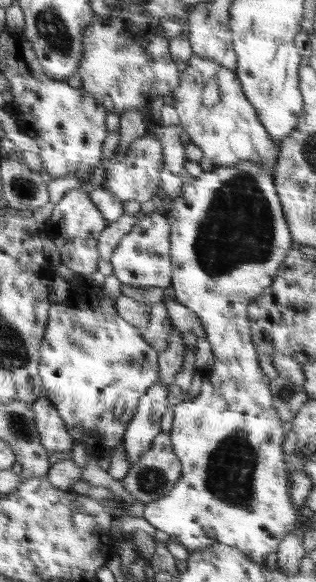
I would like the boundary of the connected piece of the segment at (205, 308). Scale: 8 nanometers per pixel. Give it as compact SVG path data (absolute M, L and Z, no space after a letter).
M240 163L234 167L220 166L215 167L212 171L203 171L199 178L195 178L194 182L182 184L182 193L176 201L172 201L170 210L164 215L168 219L171 235L169 236L169 256L171 260L171 286L174 288L175 299L183 304L186 308L194 311L197 317L201 320L205 330L205 336L211 344L211 349L214 355L214 364L210 371L210 376L202 381L201 391L194 400L182 402L173 408L173 423L169 432L170 440L173 446L174 454L180 461L182 474L177 480L177 483L170 489L170 492L165 497L145 503L143 517L156 530L166 532L170 536L174 536L177 542L180 542L190 553L192 551L204 550L205 546L211 544L224 544L235 546L240 549L250 560L257 562L260 565L266 563L268 554L277 552L280 541L296 526L296 508L291 501L291 492L289 491L290 469L284 452L282 451L282 442L285 434L282 423L283 421L278 416L274 408L272 392L270 388L270 379L262 371L258 363L258 353L251 339L247 308L250 302L257 296L262 294L262 291L270 286L274 275L280 268L280 263L288 255L292 249L293 238L289 231L288 223L286 222L283 208L276 193L274 185L274 173L268 171L262 165L254 165L254 163Z

